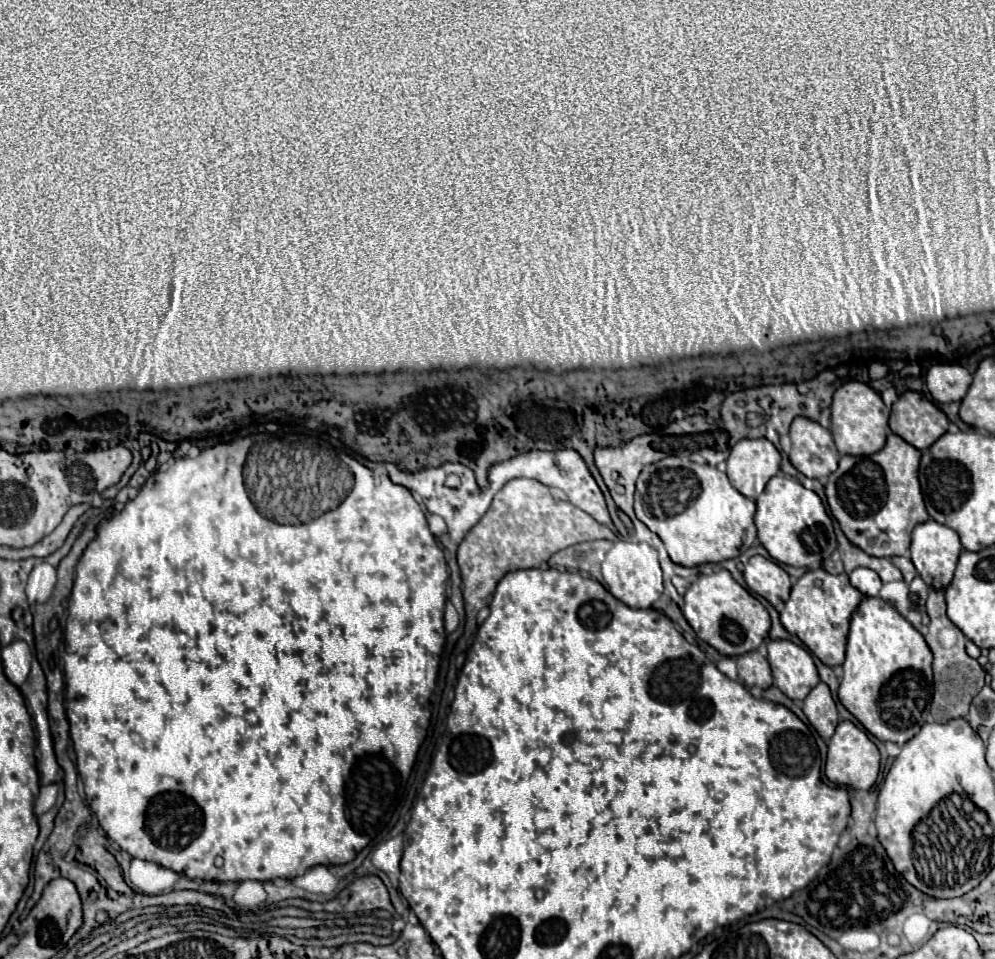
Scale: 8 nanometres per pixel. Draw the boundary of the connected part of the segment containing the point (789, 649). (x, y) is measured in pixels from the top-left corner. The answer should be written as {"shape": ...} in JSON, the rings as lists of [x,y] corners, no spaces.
{"shape":[[[771,639],[767,643],[767,659],[773,683],[793,701],[803,701],[811,687],[819,683],[817,667],[809,651],[787,639]]]}

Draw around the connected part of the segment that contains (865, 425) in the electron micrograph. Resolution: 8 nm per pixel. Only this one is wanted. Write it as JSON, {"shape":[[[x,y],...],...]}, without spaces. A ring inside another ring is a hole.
{"shape":[[[849,381],[835,391],[831,403],[831,433],[841,455],[871,455],[875,451],[881,451],[889,435],[887,421],[889,409],[881,401],[879,393],[867,383]]]}

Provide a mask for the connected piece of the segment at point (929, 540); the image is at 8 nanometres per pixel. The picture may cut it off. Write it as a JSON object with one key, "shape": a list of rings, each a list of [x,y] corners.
{"shape":[[[935,519],[915,525],[911,533],[911,561],[923,581],[939,591],[951,583],[959,551],[959,535]]]}

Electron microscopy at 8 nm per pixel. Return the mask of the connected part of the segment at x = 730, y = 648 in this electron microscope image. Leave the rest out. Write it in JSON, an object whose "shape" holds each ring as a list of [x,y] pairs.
{"shape":[[[717,569],[711,575],[699,575],[683,595],[683,615],[699,639],[713,645],[719,653],[737,657],[753,651],[767,637],[771,621],[767,609],[747,589],[743,589],[727,569]]]}

